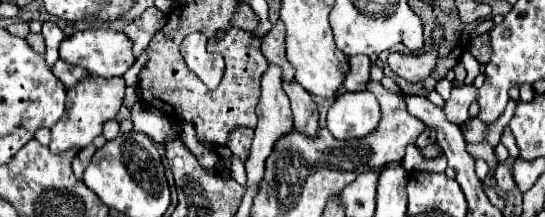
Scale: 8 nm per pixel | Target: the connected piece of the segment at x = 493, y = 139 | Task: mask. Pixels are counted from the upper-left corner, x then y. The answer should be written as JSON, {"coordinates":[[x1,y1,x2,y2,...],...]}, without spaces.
{"coordinates":[[509,100,506,111,490,125,480,119,468,119,464,125,460,125,464,141,466,143,488,143,488,145,496,147,500,143,500,137,502,137,506,125,510,123,510,119,514,115,514,107,516,107,516,102]]}

